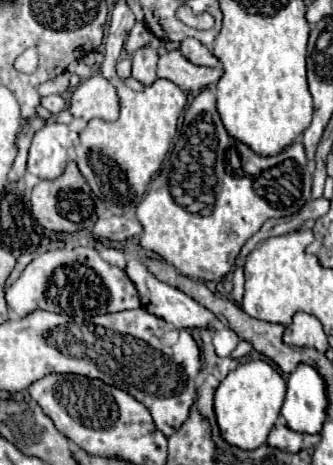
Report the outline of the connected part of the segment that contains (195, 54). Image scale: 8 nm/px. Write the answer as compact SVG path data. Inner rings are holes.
M192 37L182 41L180 53L182 53L188 61L192 61L192 63L196 63L196 65L206 65L206 67L218 67L218 65L220 65L220 59L218 59L210 49L206 49L198 39L192 39Z

